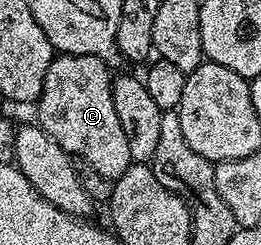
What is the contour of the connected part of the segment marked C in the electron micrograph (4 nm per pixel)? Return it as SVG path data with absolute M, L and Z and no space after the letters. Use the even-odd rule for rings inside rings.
M55 54L48 65L48 73L44 75L44 89L36 104L36 123L71 157L89 161L97 171L104 173L104 177L116 180L124 173L124 169L130 167L132 160L128 153L128 137L124 137L124 129L116 118L116 104L112 101L112 71L106 68L106 61L100 55Z

